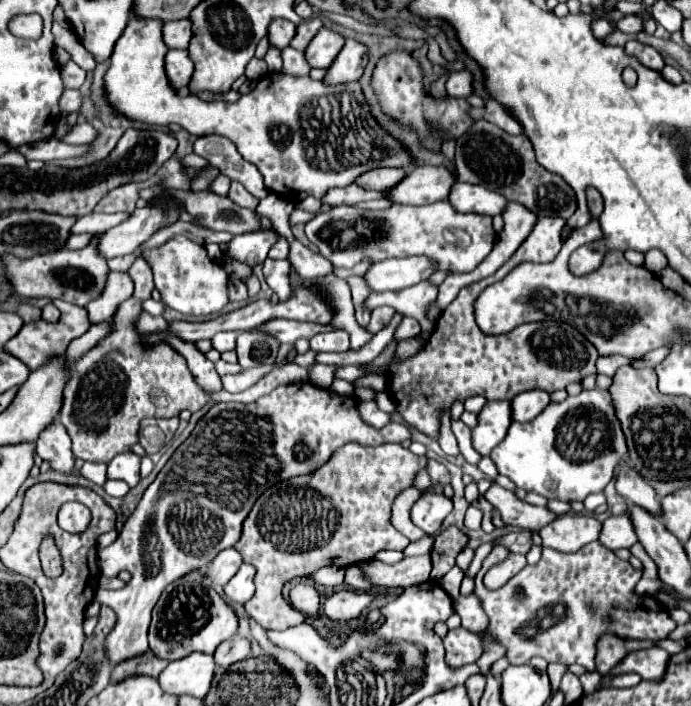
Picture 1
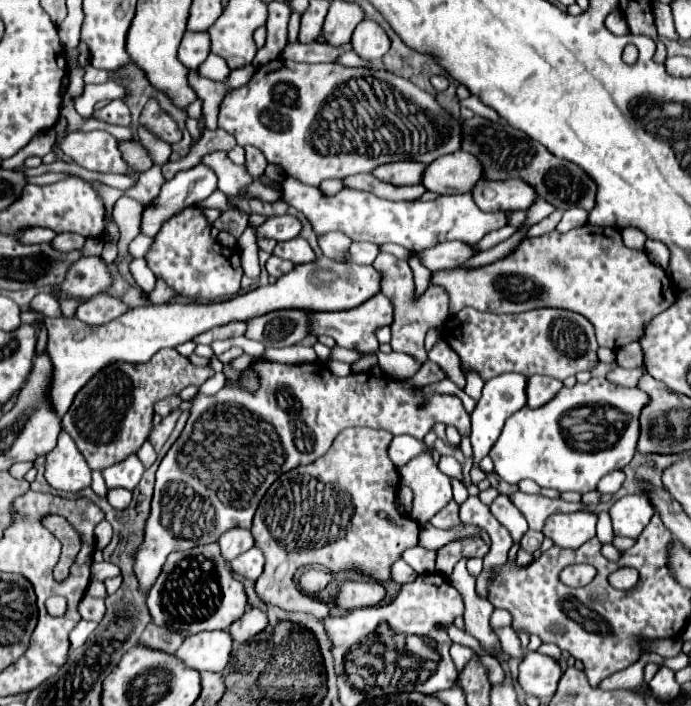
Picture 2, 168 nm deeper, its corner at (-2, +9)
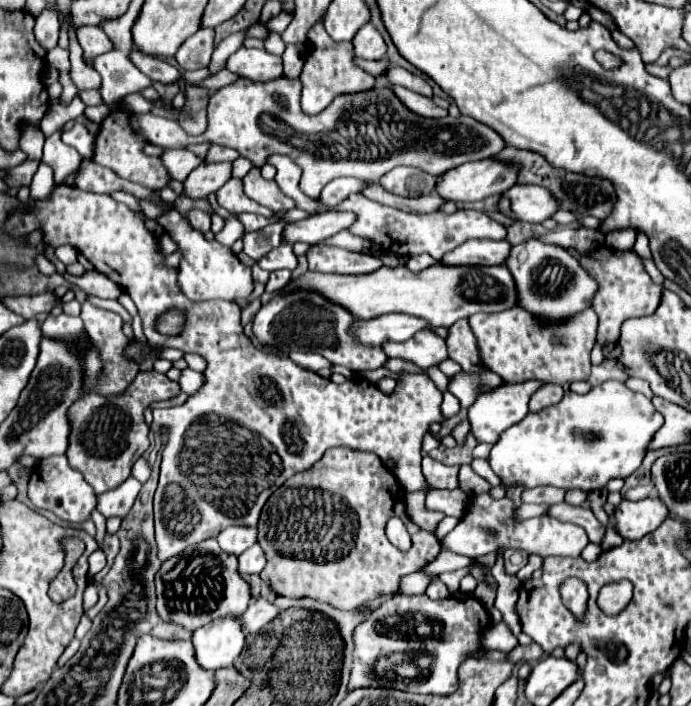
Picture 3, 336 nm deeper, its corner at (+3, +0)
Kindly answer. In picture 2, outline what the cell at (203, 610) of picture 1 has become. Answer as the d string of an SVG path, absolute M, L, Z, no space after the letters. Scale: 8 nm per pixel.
M208 543L168 555L160 577L148 593L148 609L156 625L166 625L190 637L200 631L228 629L246 611L246 591L222 557L218 543Z

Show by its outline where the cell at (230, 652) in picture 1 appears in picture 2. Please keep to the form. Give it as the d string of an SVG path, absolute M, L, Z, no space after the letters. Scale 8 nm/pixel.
M248 605L248 609L244 611L244 615L238 617L238 619L230 625L228 631L230 631L230 635L234 637L234 641L242 643L242 641L248 641L250 637L258 635L266 625L268 625L268 615L266 615L266 611Z

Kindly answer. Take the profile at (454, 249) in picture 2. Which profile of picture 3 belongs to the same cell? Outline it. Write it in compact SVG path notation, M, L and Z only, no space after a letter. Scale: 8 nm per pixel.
M469 240L441 258L445 266L493 266L503 264L509 256L511 244L505 240Z

